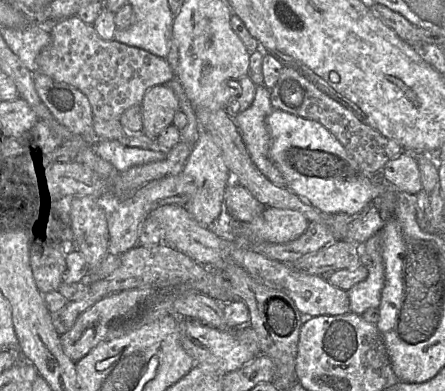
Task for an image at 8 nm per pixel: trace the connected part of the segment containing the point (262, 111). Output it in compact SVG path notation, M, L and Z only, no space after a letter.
M264 84L259 85L256 86L251 106L233 121L241 134L250 159L258 170L277 187L288 188L285 178L269 156L271 137L266 119L272 111L271 90Z

